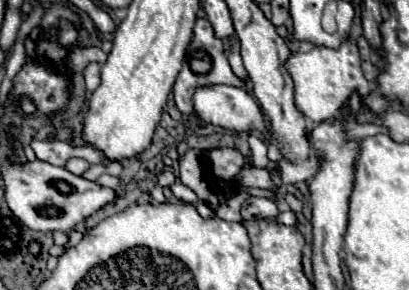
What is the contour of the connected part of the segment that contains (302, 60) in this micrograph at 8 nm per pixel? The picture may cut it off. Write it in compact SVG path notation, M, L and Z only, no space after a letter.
M345 41L337 51L327 47L313 47L307 53L291 53L285 61L285 67L293 79L295 107L313 123L339 117L353 91L359 91L361 95L367 95L371 91L371 85L361 71L357 45L349 41Z

